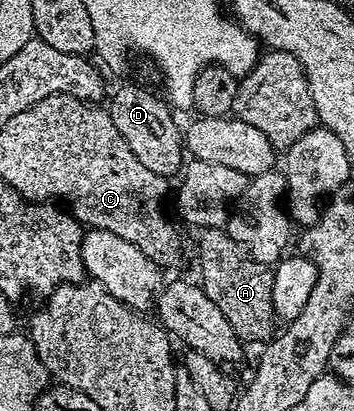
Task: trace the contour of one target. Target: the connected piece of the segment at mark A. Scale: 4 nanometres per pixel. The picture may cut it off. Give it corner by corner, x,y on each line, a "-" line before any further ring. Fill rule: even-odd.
208,226
199,234
199,274
205,296
225,312
240,339
266,343
276,333
277,319
271,308
273,270
266,262
244,256
226,229
-
272,333
272,334
271,334
-
271,334
271,335
270,335

